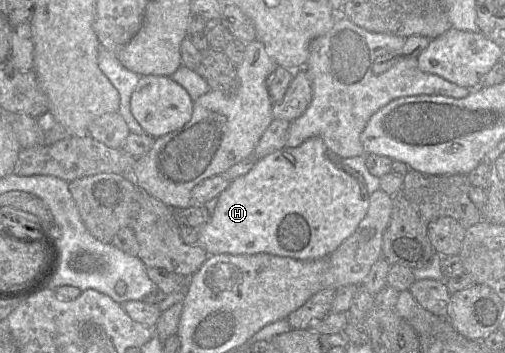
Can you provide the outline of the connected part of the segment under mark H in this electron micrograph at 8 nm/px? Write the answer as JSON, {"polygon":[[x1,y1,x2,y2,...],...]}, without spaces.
{"polygon":[[315,136,305,140,297,147,283,147,257,161,253,168,245,175,231,181,230,185,219,194,218,202,210,220,198,229,199,245,208,255,231,254,252,255,268,253,287,256,299,260,314,260,327,258,338,246,357,229,369,208,370,194,362,176,344,163,343,158,331,151,321,137]]}

